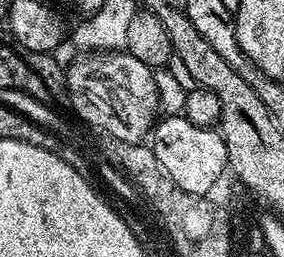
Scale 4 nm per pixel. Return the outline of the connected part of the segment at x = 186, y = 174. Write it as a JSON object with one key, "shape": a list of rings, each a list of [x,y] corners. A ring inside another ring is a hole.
{"shape":[[[183,115],[161,118],[153,128],[152,148],[160,163],[174,175],[172,181],[191,194],[205,196],[217,186],[219,178],[227,170],[228,152],[225,141],[217,130],[195,127]]]}

